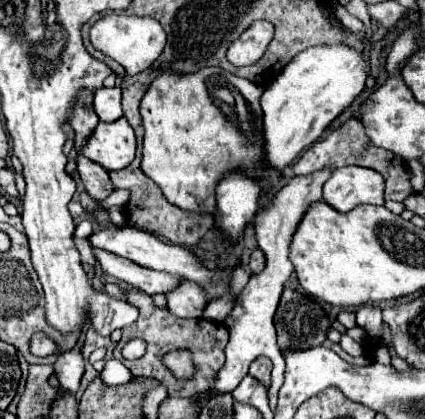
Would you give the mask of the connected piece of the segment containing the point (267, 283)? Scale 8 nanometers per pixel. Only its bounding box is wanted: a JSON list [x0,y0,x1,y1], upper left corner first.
[209,169,331,395]

